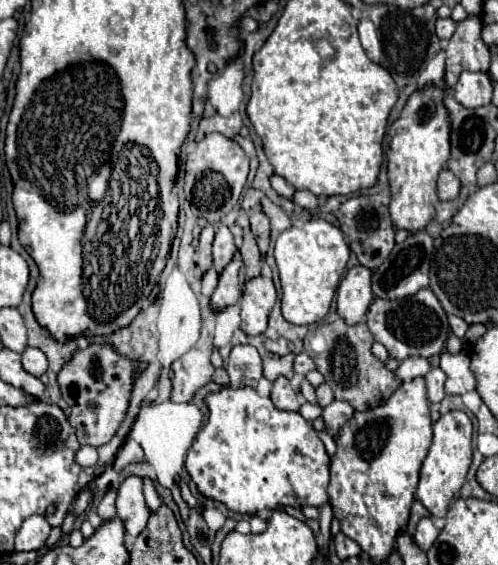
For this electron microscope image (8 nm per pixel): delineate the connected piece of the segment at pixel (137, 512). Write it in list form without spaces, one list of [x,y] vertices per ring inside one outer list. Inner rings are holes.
[[[128,477],[120,489],[116,499],[116,515],[122,521],[126,533],[140,535],[148,523],[150,511],[144,503],[142,495],[142,479],[140,477]]]

